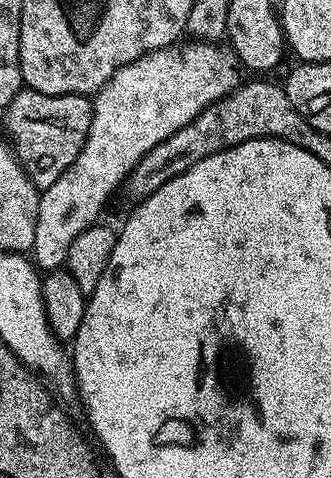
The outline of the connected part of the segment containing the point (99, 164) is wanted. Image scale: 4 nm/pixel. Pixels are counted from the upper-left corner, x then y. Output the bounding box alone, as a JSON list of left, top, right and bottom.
[32,40,240,272]

